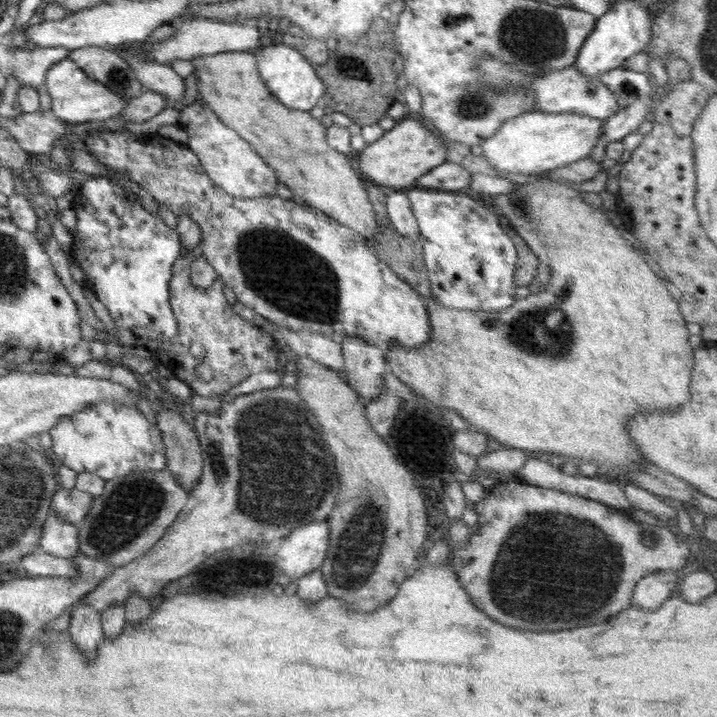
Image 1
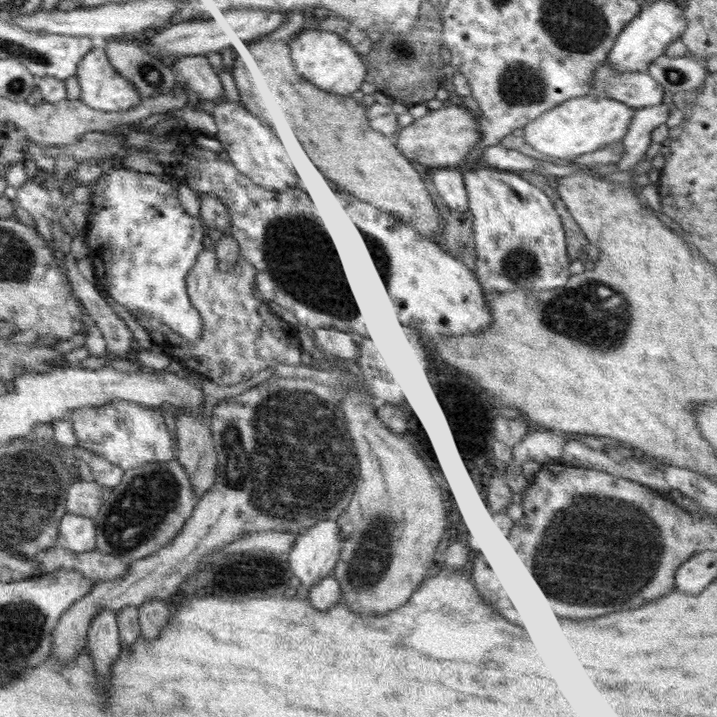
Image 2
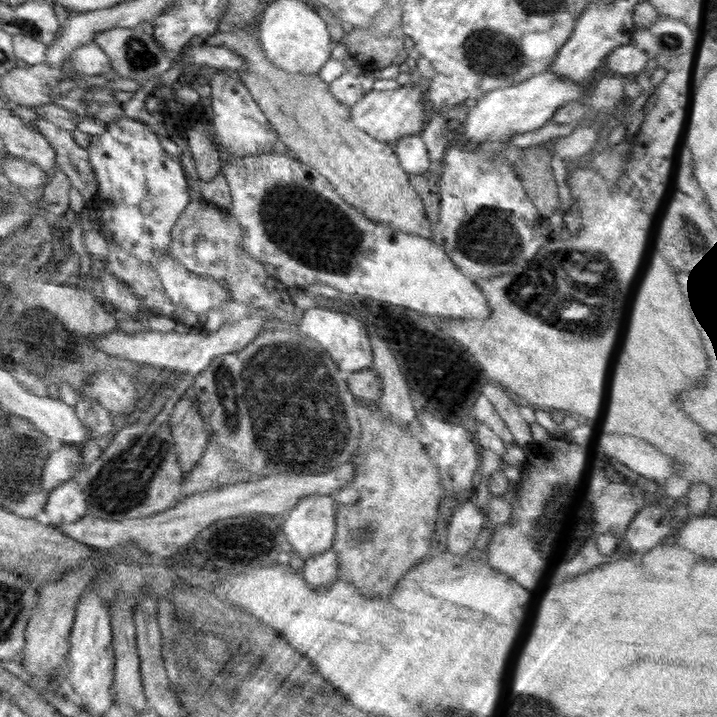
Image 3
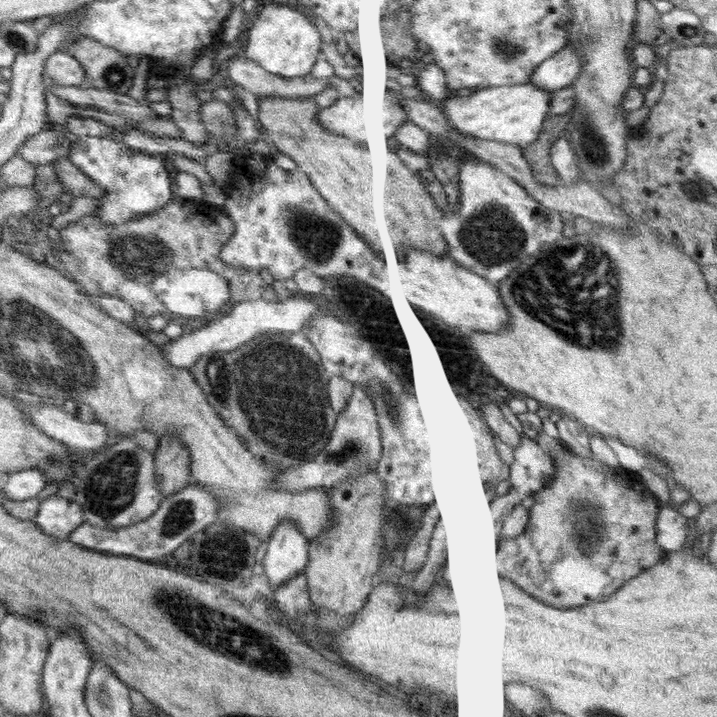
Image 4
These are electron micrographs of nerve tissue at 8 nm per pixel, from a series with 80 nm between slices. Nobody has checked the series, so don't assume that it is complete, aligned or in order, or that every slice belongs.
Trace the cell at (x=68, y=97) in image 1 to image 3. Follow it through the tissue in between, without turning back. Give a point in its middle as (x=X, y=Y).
(x=88, y=60)

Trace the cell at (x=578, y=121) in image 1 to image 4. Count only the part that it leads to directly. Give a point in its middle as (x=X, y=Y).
(x=516, y=114)

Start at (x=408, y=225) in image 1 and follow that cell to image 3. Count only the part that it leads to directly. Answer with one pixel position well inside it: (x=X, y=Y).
(x=411, y=152)

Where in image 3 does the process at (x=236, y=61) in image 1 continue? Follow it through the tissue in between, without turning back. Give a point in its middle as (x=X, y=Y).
(x=367, y=172)

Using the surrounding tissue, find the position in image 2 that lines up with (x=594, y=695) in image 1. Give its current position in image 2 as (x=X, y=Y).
(x=632, y=679)

